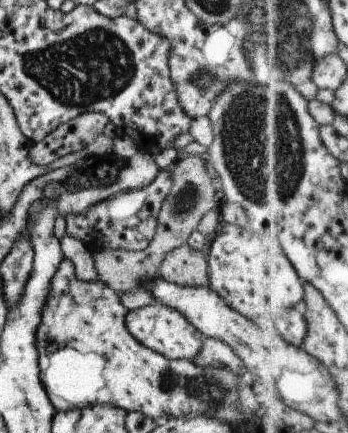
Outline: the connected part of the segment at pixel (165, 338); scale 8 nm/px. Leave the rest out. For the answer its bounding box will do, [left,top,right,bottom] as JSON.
[126,304,205,361]

